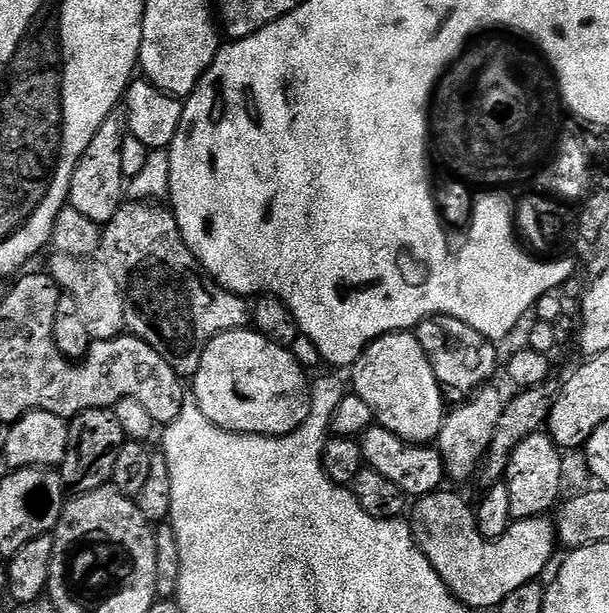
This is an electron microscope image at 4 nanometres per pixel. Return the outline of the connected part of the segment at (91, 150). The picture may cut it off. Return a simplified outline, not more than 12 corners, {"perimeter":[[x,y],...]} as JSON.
{"perimeter":[[107,117],[67,204],[101,227],[126,197],[125,118]]}

